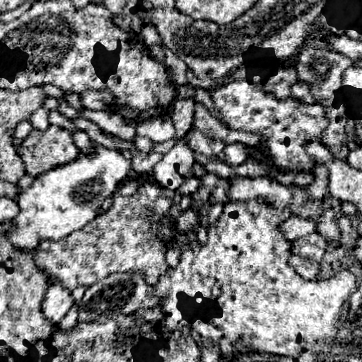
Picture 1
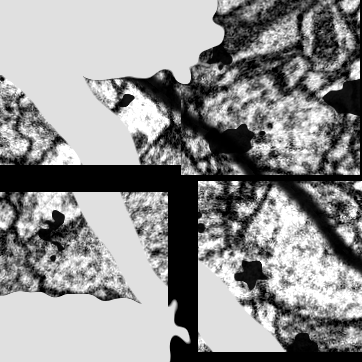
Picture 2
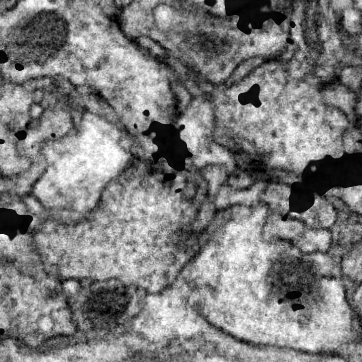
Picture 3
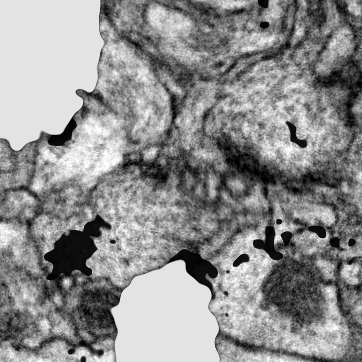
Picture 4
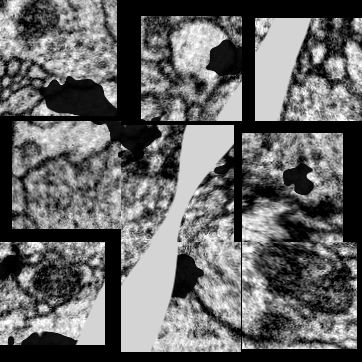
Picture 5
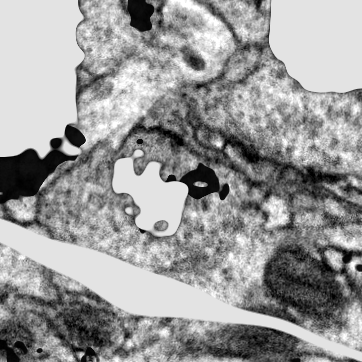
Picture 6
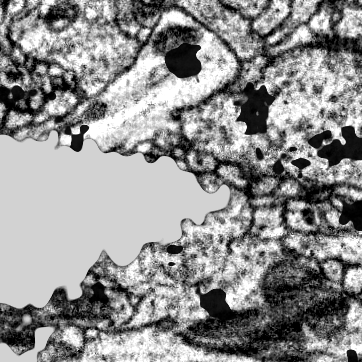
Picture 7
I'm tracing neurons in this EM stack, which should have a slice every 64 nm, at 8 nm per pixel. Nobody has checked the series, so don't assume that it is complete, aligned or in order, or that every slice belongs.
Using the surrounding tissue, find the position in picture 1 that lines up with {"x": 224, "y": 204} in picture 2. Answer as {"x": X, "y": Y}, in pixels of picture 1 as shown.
{"x": 177, "y": 235}

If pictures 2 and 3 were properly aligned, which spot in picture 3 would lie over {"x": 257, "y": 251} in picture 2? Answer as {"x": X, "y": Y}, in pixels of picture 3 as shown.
{"x": 203, "y": 286}

